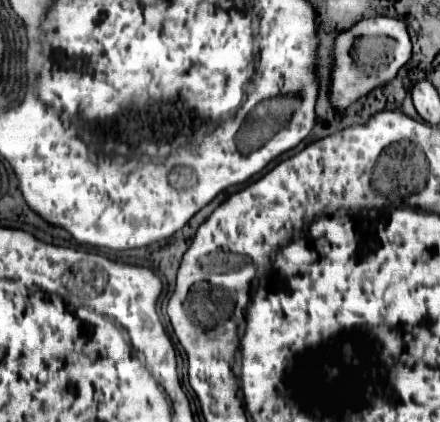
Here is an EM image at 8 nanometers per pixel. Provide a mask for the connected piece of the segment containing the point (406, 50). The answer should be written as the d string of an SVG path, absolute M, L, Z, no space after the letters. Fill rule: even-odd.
M374 17L374 19L360 21L346 33L340 33L336 39L334 53L336 53L336 61L332 71L334 83L332 83L330 99L336 109L346 109L358 97L394 79L398 69L410 59L412 43L404 21L392 17Z

